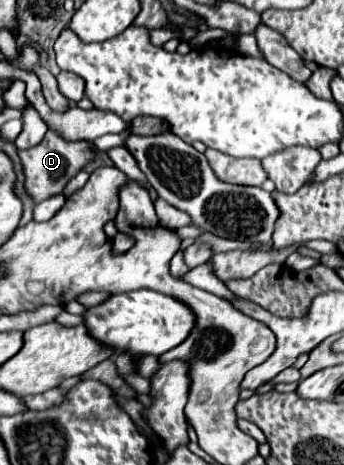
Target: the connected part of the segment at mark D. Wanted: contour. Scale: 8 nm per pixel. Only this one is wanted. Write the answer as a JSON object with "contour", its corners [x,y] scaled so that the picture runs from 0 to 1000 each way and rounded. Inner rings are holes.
{"contour":[[[137,280],[131,297],[96,314],[96,318],[78,318],[78,323],[61,323],[55,327],[61,335],[61,348],[67,348],[67,366],[73,366],[73,400],[78,400],[78,413],[108,430],[131,430],[154,417],[172,417],[183,413],[183,400],[224,374],[235,370],[253,353],[265,353],[282,335],[282,323],[270,314],[270,305],[247,305],[247,301],[230,301],[230,305],[201,305],[189,301],[177,288],[166,288],[160,280]]]}

